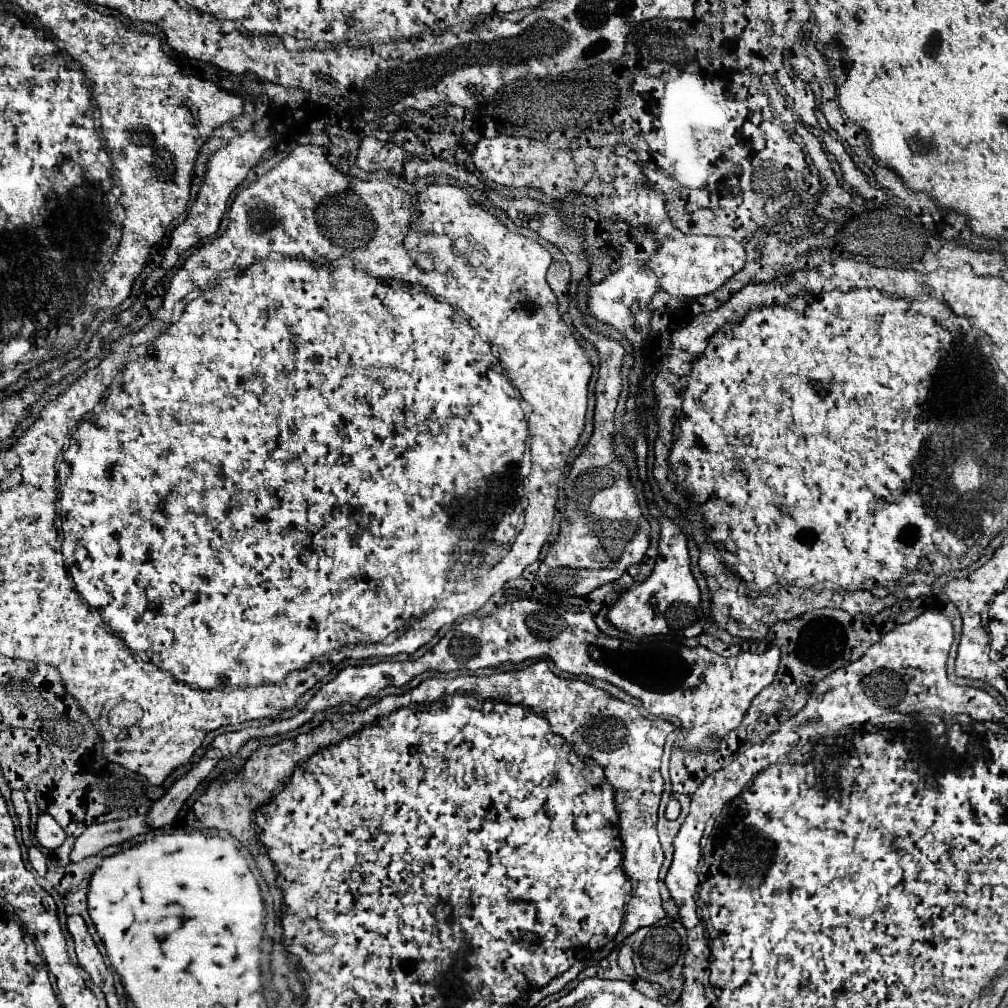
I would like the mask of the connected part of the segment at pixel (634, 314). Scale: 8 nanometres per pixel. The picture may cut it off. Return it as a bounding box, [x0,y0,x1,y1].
[588,262,658,336]

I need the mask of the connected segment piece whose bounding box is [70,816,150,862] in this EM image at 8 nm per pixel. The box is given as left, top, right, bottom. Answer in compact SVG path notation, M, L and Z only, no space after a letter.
M130 816L124 820L112 820L104 824L88 826L74 842L74 848L70 852L72 862L78 862L86 856L94 856L106 846L122 844L138 834L146 834L150 828L144 822L144 816Z

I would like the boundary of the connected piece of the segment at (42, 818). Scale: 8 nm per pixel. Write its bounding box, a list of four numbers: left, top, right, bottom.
[36,814,66,850]

